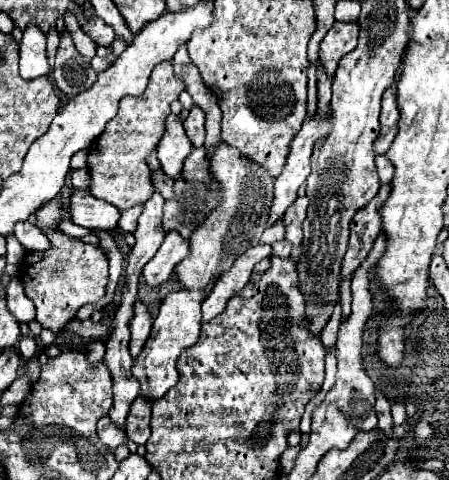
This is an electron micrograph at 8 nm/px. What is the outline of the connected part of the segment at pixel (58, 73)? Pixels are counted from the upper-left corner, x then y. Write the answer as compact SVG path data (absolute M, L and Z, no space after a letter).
M67 28L61 30L55 68L49 76L55 82L55 86L67 96L75 96L81 94L83 90L89 90L89 86L93 86L93 82L97 80L97 72L91 68L89 58L79 54Z

